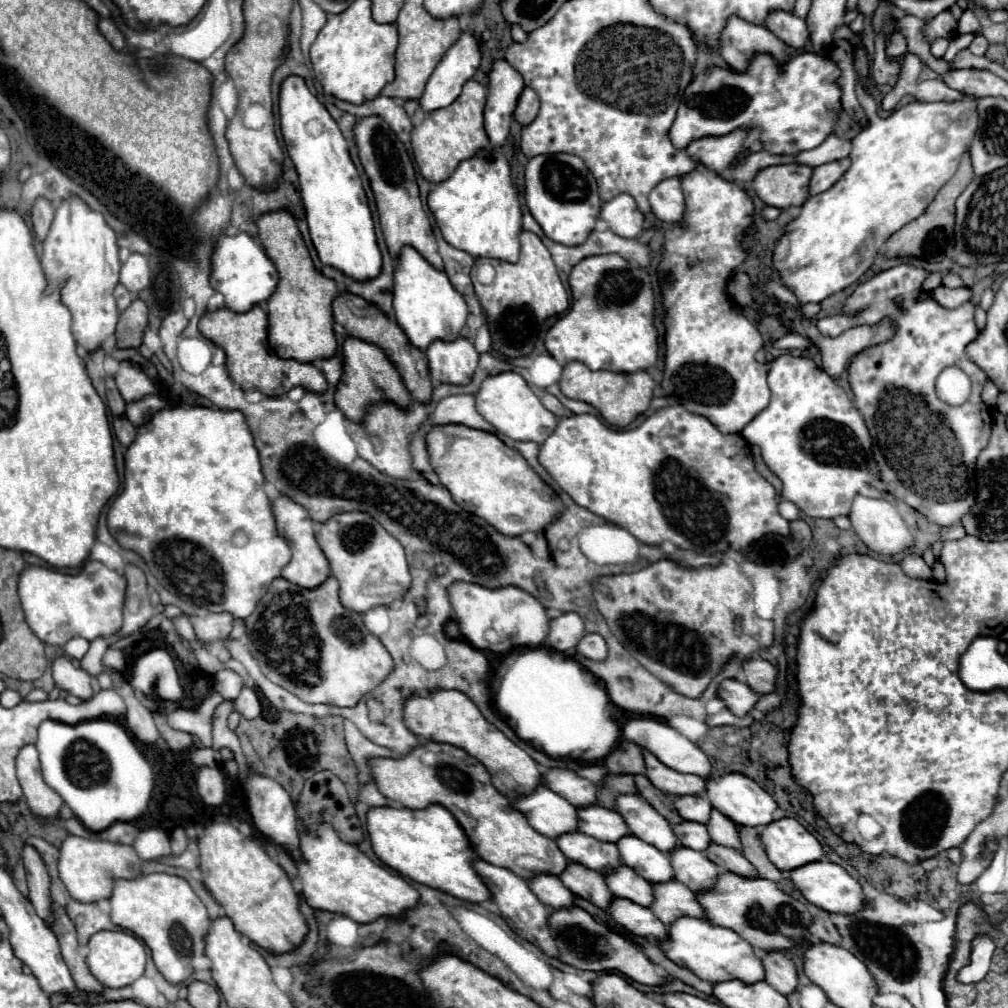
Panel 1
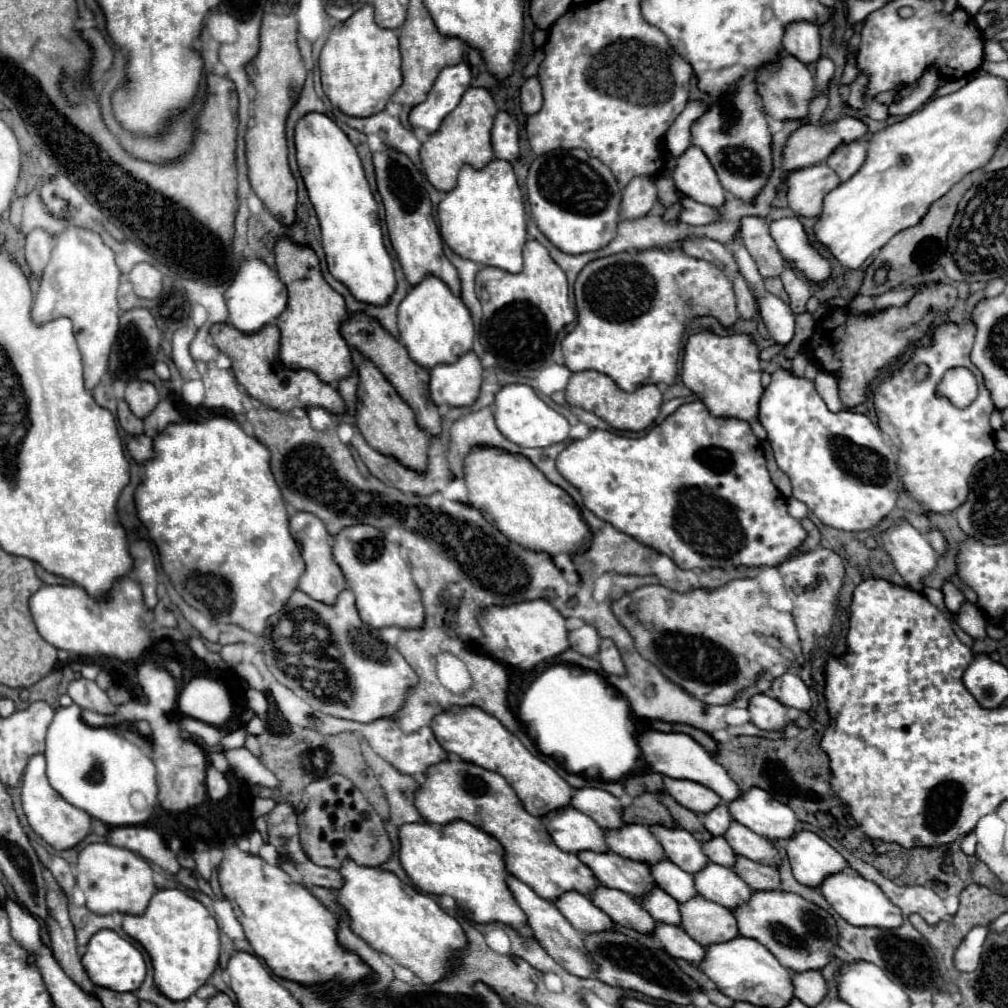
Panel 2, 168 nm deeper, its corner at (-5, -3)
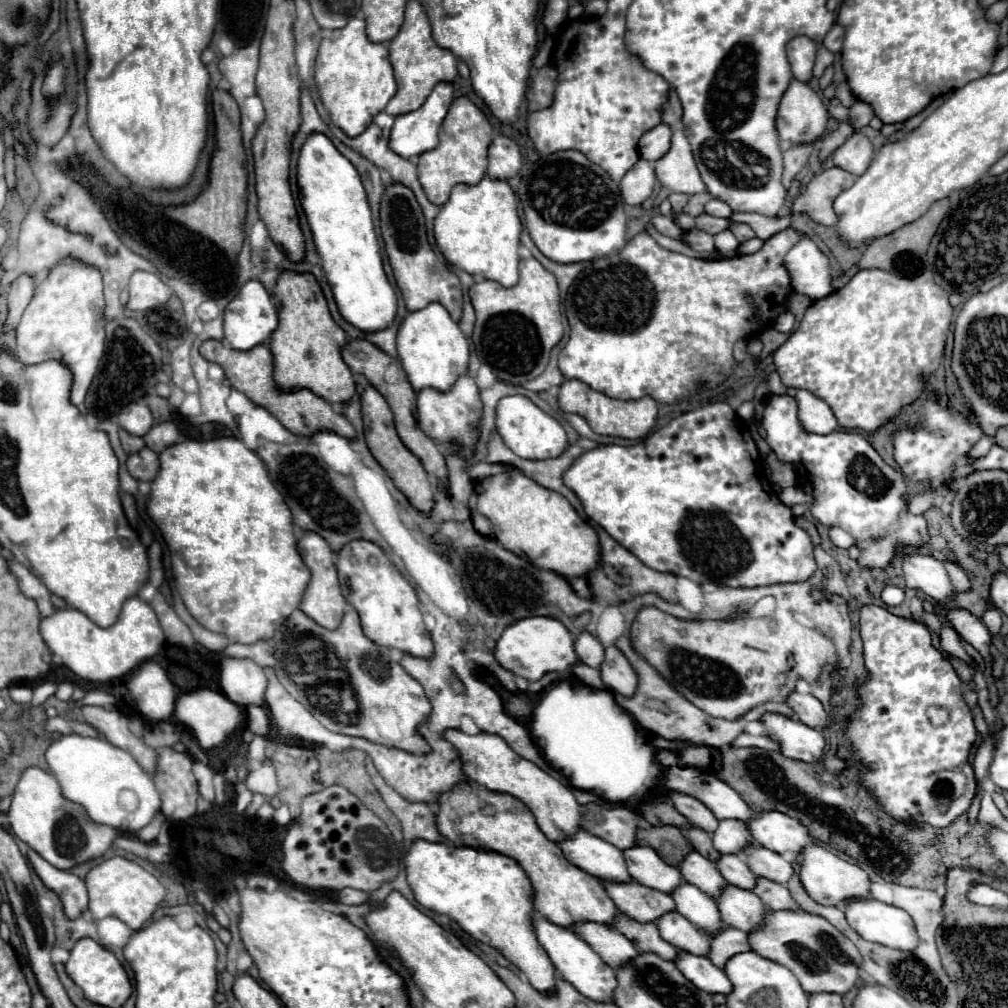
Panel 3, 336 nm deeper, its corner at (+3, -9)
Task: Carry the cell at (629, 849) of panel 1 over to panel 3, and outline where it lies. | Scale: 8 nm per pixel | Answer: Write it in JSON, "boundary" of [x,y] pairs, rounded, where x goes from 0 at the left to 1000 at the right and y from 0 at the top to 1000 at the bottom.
{"boundary":[[[677,876],[677,880],[673,880],[673,884],[667,884],[665,890],[671,896],[671,904],[675,908],[679,908],[685,916],[692,918],[696,924],[700,926],[708,926],[714,920],[718,920],[710,894],[696,886],[692,880],[685,878],[685,876]]]}

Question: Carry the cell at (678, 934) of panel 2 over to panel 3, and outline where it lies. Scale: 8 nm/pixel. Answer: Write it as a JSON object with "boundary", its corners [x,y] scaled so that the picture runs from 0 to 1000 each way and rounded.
{"boundary":[[[673,943],[669,955],[671,955],[673,963],[677,963],[677,967],[681,967],[681,971],[685,971],[692,981],[696,981],[700,985],[722,987],[726,983],[726,975],[722,973],[718,963],[708,959],[702,949],[685,947],[683,943]]]}

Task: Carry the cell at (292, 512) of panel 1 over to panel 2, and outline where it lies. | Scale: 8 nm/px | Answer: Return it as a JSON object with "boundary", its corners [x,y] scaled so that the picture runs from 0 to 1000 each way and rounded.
{"boundary":[[[294,509],[288,515],[288,529],[294,535],[294,539],[298,541],[300,553],[304,557],[304,566],[296,578],[296,584],[302,586],[306,592],[323,598],[323,600],[331,600],[335,590],[343,584],[343,574],[333,559],[333,572],[331,572],[331,553],[329,553],[329,533],[323,527],[323,521],[312,513],[310,509]]]}

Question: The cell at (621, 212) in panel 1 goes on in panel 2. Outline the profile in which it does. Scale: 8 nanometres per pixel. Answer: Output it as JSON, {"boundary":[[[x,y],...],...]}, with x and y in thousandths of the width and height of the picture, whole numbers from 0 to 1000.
{"boundary":[[[629,176],[617,189],[617,215],[639,215],[647,207],[651,197],[651,176]]]}

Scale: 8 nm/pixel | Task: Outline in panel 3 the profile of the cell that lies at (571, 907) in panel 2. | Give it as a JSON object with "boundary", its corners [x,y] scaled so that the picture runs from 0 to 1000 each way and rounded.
{"boundary":[[[571,914],[567,916],[567,922],[573,930],[577,930],[607,961],[619,957],[627,949],[633,947],[631,939],[621,932],[615,924],[607,922],[599,916],[589,914]]]}

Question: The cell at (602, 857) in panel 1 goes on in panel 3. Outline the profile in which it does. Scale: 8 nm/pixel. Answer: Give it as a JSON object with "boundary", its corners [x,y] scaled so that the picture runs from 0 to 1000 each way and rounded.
{"boundary":[[[597,874],[599,880],[601,880],[601,886],[605,888],[605,892],[609,894],[609,898],[619,906],[623,908],[625,912],[631,912],[635,916],[647,916],[651,914],[655,908],[659,908],[661,904],[667,904],[669,902],[669,894],[665,892],[665,888],[657,886],[657,884],[649,884],[633,874],[625,874],[625,876],[601,876]]]}

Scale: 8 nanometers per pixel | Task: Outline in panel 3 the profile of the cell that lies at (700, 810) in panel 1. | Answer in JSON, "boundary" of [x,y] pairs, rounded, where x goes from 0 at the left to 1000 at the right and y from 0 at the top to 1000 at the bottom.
{"boundary":[[[716,813],[706,826],[706,838],[712,846],[732,846],[742,836],[746,836],[746,830],[732,813]]]}

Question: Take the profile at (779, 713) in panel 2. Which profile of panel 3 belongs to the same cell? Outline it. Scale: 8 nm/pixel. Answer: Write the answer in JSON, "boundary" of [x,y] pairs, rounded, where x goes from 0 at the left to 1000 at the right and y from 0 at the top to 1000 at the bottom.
{"boundary":[[[760,707],[754,717],[758,719],[764,731],[770,731],[776,749],[802,757],[812,755],[815,751],[815,727],[806,721],[800,721],[796,715],[780,713],[780,709]]]}

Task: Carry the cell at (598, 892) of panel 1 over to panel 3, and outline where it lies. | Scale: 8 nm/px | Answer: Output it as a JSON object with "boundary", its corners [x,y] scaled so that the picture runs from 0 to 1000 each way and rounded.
{"boundary":[[[611,906],[605,918],[609,922],[613,922],[617,928],[621,928],[629,936],[629,939],[633,939],[635,945],[647,943],[661,953],[669,953],[671,939],[655,930],[649,916],[633,916],[633,914],[621,910],[619,906]]]}

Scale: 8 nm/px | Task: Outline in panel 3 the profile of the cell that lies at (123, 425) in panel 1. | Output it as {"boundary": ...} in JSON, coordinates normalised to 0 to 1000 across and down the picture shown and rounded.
{"boundary":[[[143,443],[137,449],[129,451],[125,461],[127,461],[129,471],[133,475],[139,475],[139,477],[151,477],[155,473],[155,469],[157,469],[157,463],[159,463],[157,451],[151,449],[151,445],[147,445],[147,443]]]}

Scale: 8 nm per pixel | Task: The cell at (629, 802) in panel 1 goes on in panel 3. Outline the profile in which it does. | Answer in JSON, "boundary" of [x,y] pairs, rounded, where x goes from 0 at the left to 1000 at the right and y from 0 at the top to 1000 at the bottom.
{"boundary":[[[685,844],[685,848],[681,848],[681,852],[673,858],[673,862],[683,876],[690,878],[694,884],[698,884],[704,890],[712,890],[716,880],[720,878],[710,858],[704,852],[696,850],[692,844]]]}

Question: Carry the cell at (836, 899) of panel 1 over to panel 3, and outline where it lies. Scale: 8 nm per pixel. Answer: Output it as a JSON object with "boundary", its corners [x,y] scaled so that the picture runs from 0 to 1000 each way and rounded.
{"boundary":[[[859,890],[859,892],[841,892],[839,896],[835,896],[835,904],[839,908],[841,918],[859,934],[867,934],[885,941],[897,941],[903,943],[911,938],[911,930],[907,924],[907,916],[903,912],[903,908],[891,900],[873,896],[871,892]]]}

